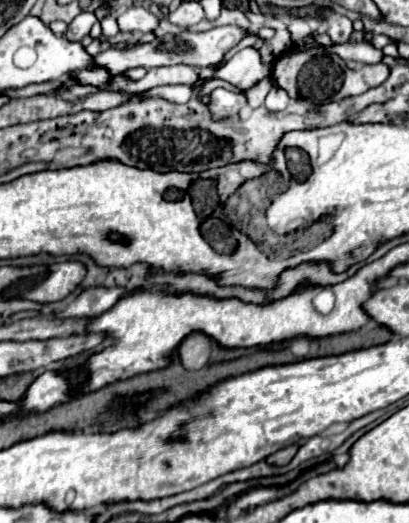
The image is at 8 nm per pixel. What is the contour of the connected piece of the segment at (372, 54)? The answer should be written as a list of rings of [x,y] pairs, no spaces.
[[[344,43],[344,45],[334,45],[334,47],[326,47],[326,51],[330,53],[338,53],[342,59],[352,59],[358,63],[366,63],[366,65],[374,65],[380,63],[384,59],[384,53],[380,49],[376,49],[372,43]]]

